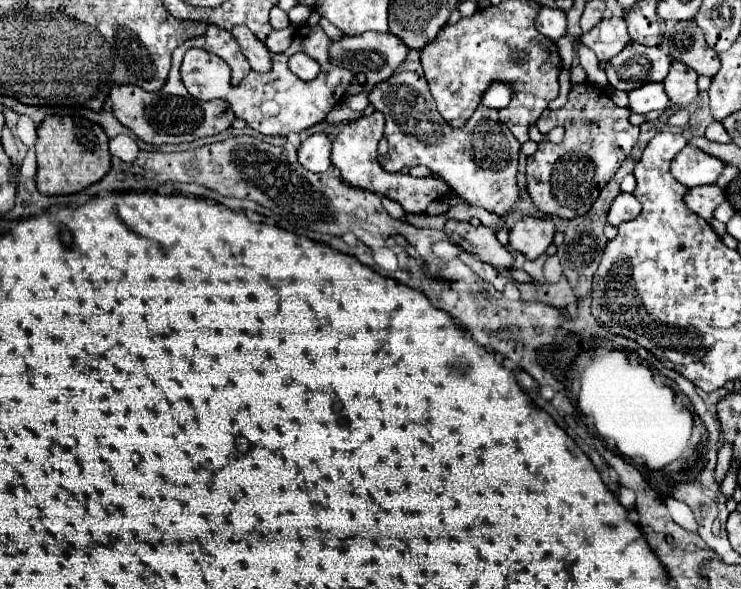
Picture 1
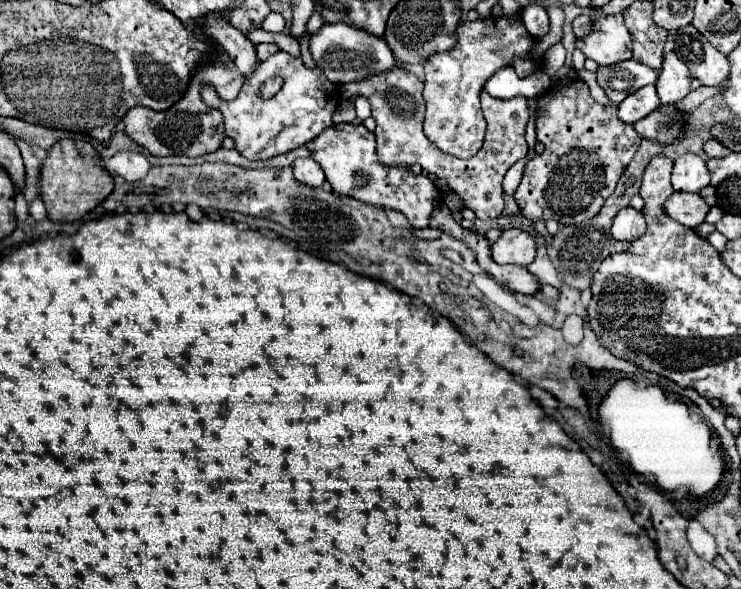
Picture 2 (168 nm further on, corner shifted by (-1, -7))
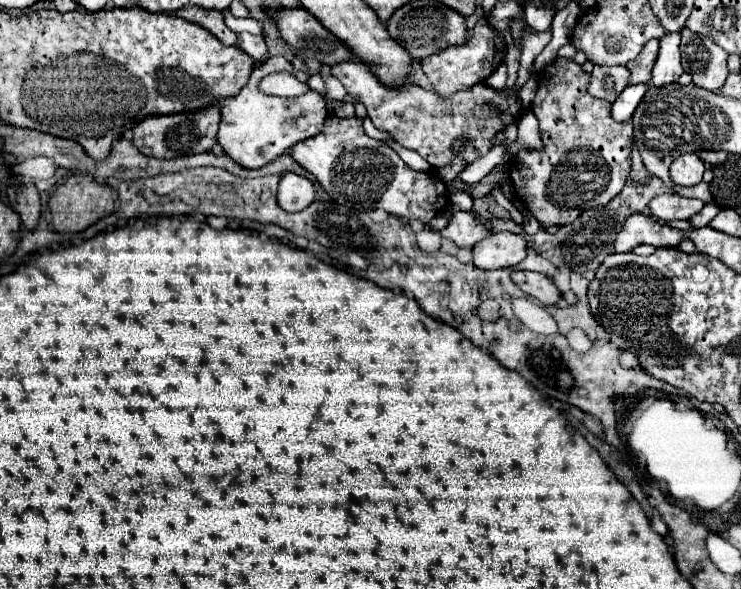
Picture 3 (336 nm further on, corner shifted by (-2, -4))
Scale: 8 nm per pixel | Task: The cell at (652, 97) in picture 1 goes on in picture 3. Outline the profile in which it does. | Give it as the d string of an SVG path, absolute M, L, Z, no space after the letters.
M629 85L617 99L615 103L611 105L611 117L615 121L629 121L633 111L637 109L637 105L641 103L643 95L647 91L647 85Z

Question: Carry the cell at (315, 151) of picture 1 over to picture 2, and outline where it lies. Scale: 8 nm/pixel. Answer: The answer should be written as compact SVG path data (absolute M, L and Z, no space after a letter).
M298 158L298 160L294 160L292 168L294 168L296 180L302 182L302 184L322 186L324 180L326 180L324 172L322 172L322 166L318 166L318 162L312 160L312 158Z

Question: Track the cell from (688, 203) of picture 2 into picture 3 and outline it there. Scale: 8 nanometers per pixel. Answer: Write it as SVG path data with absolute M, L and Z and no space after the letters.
M659 195L651 199L649 211L659 221L673 221L673 219L689 219L703 209L703 201L687 199L681 195Z

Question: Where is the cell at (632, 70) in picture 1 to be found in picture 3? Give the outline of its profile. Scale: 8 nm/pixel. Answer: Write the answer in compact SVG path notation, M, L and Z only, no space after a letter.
M595 65L591 71L591 81L587 85L587 93L597 99L615 101L619 93L629 85L629 71L627 67L601 67Z

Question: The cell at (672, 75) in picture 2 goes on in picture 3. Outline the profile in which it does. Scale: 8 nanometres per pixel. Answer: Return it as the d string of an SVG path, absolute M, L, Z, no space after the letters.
M665 33L659 39L659 55L657 55L657 61L653 67L653 79L651 79L655 87L675 83L677 77L683 73L679 41L681 41L681 33Z

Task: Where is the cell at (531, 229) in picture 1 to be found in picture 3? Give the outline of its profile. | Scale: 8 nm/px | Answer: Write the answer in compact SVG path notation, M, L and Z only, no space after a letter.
M503 231L491 233L473 247L473 265L479 269L505 269L519 265L527 255L527 243L521 235Z

